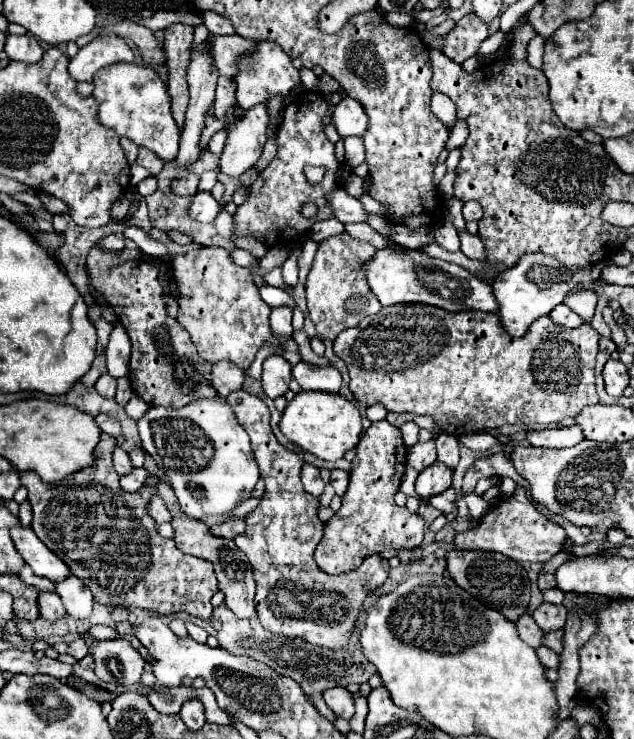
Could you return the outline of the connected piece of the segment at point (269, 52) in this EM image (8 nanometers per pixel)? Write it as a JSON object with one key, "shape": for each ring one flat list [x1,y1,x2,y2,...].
{"shape":[[259,42,257,52,251,58,243,58,239,62,239,74,235,78,237,82,237,102,241,108,253,108,255,104,271,98,271,96,285,96,291,90,301,86,299,70,291,64,291,58,281,50,279,44,275,42]]}

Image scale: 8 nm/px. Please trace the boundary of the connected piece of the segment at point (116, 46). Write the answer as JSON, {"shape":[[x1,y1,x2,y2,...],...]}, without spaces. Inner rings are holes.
{"shape":[[97,36,71,58,69,74,77,82,91,82,97,70,117,62,133,62,133,52,125,40,119,36]]}

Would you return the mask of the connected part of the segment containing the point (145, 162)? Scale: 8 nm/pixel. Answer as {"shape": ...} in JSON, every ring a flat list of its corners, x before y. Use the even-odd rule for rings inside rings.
{"shape":[[139,148,137,164,139,164,139,166,143,166,143,168,147,168,147,170,149,170,149,172,153,172,153,174,159,174,165,162,163,162,155,152,149,152,147,148]]}

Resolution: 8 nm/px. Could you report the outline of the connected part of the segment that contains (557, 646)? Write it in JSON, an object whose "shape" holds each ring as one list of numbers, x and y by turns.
{"shape":[[557,630,557,632,549,632,549,634,545,634,545,640,543,640,543,644,547,646,547,648,551,648,553,652,557,652,557,654,561,654,561,650,563,650,563,632,561,630]]}

